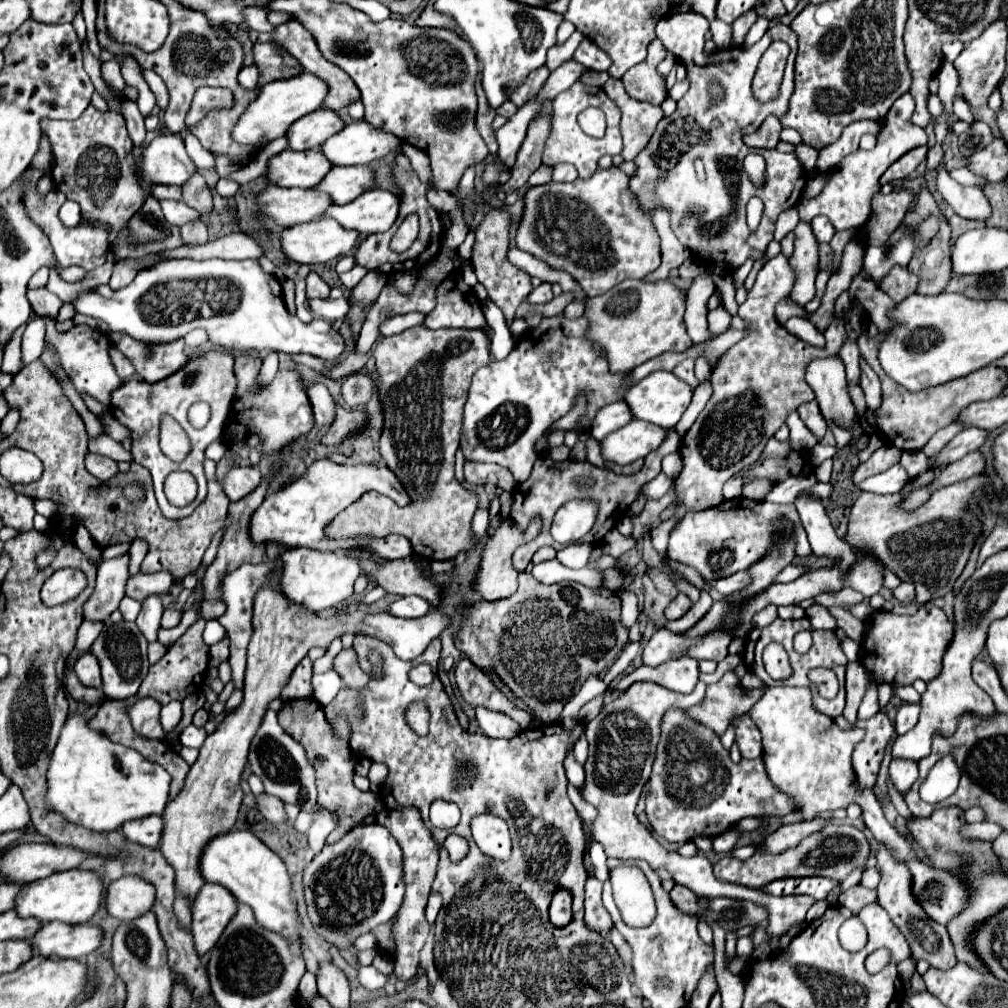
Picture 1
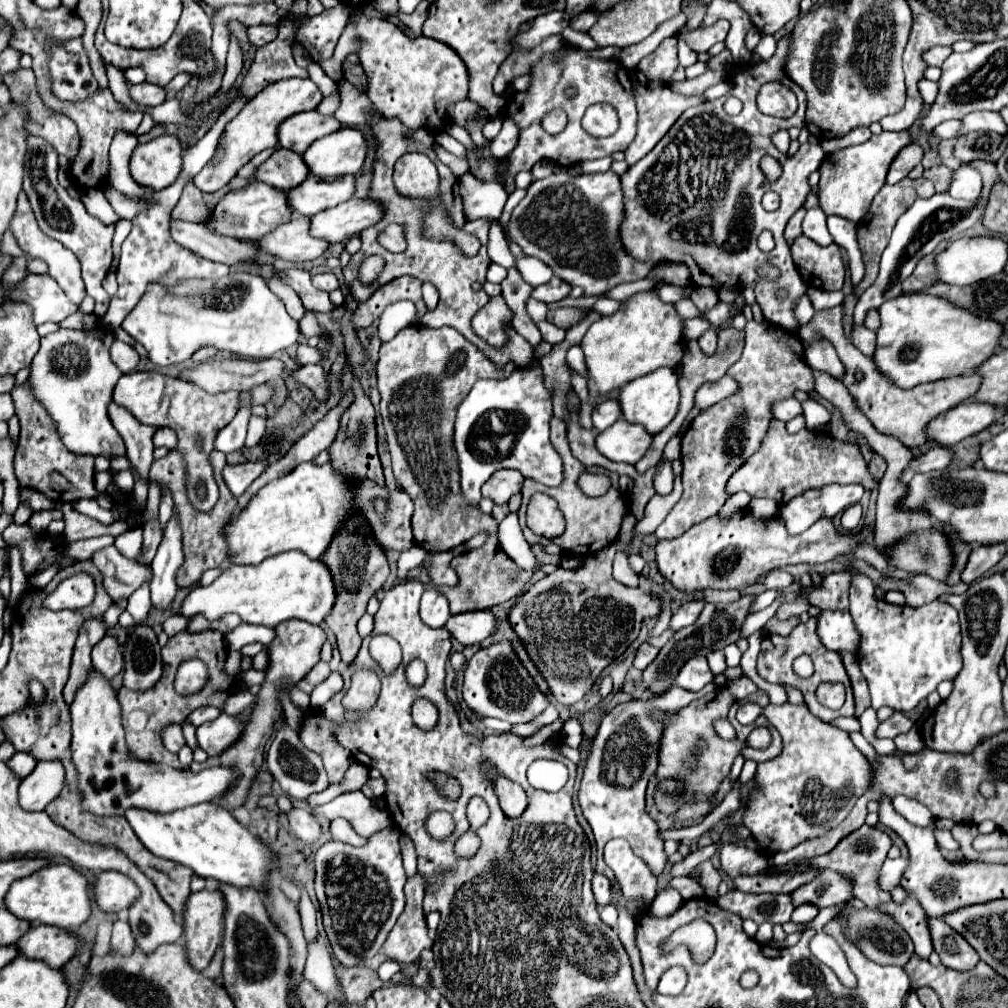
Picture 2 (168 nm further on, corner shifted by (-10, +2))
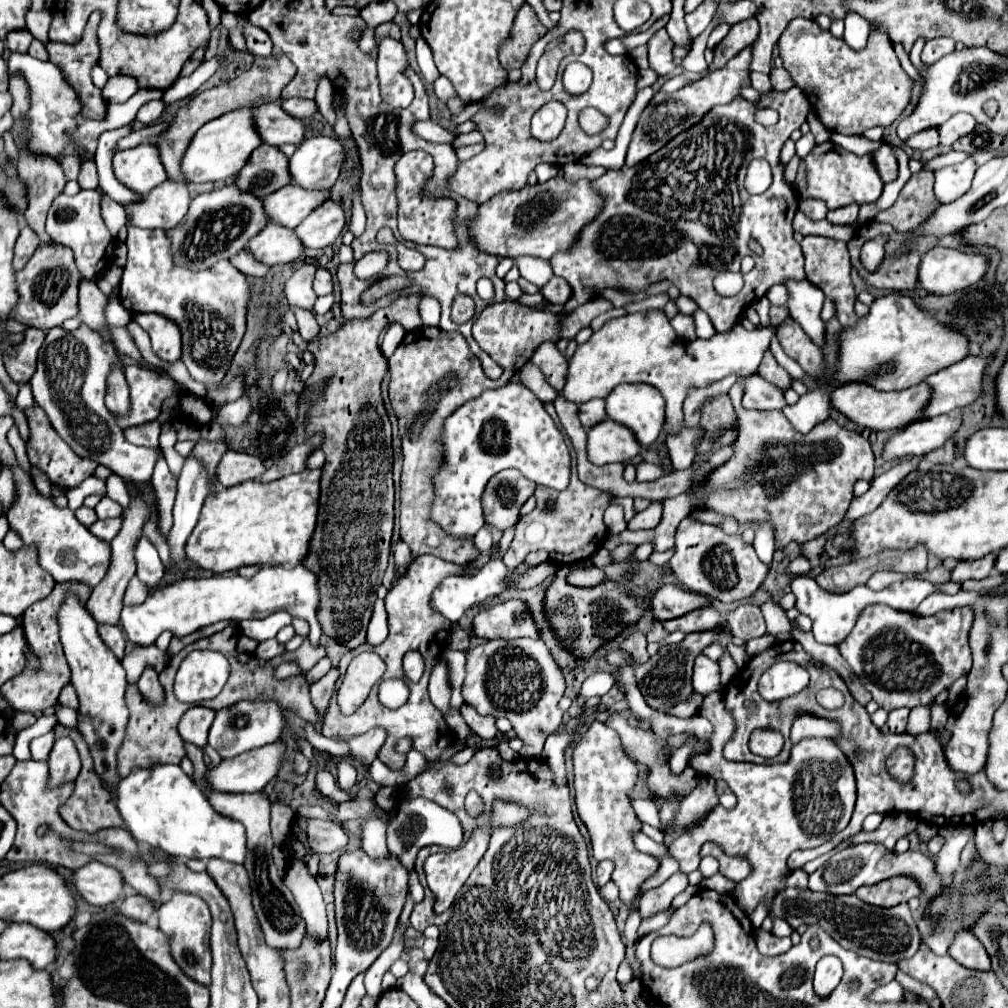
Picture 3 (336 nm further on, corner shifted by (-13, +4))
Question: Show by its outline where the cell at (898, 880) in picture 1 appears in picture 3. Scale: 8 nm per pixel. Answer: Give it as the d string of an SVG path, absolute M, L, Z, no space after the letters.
M960 933L950 945L950 957L960 965L976 971L990 971L990 957L984 945L972 933Z

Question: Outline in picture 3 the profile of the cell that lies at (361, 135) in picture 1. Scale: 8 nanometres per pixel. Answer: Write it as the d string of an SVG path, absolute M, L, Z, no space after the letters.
M314 135L304 139L290 157L290 181L310 191L326 191L336 183L342 161L344 147L338 139Z

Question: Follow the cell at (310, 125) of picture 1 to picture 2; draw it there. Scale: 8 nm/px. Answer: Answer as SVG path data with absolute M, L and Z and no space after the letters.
M319 111L297 113L281 123L279 143L281 147L293 149L297 153L305 153L313 141L339 131L339 127L341 123L335 117L321 115Z

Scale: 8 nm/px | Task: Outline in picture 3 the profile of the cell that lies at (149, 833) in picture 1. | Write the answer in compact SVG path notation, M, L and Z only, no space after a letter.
M152 765L148 769L134 769L132 775L120 779L114 795L116 795L116 809L126 827L136 837L136 841L158 847L174 857L204 859L204 861L210 857L220 857L224 861L244 863L246 857L244 827L228 817L218 815L208 803L208 799L202 795L200 787L180 769L180 765Z

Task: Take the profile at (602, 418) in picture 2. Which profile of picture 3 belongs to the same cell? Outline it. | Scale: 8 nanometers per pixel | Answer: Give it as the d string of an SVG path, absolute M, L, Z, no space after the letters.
M594 399L594 401L586 401L586 403L578 405L578 419L584 429L590 429L598 421L602 421L604 417L606 417L604 399Z

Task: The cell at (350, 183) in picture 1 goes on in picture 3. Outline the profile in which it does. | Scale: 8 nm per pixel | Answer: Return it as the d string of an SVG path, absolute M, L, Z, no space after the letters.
M286 185L264 197L264 211L270 223L294 229L314 207L330 199L328 191L306 191L298 185Z

